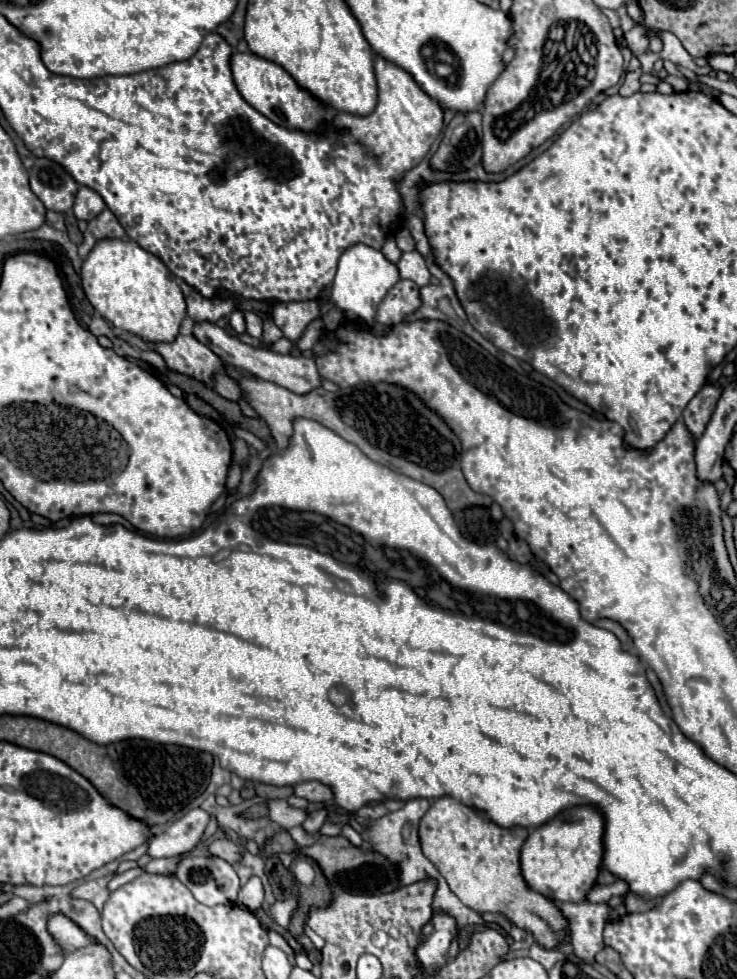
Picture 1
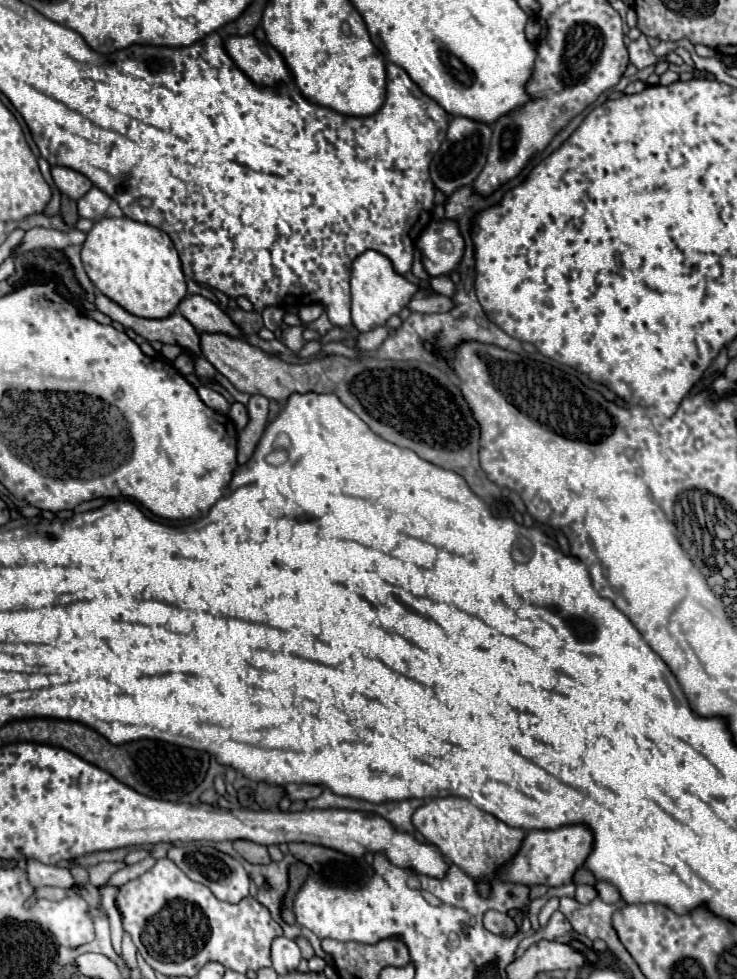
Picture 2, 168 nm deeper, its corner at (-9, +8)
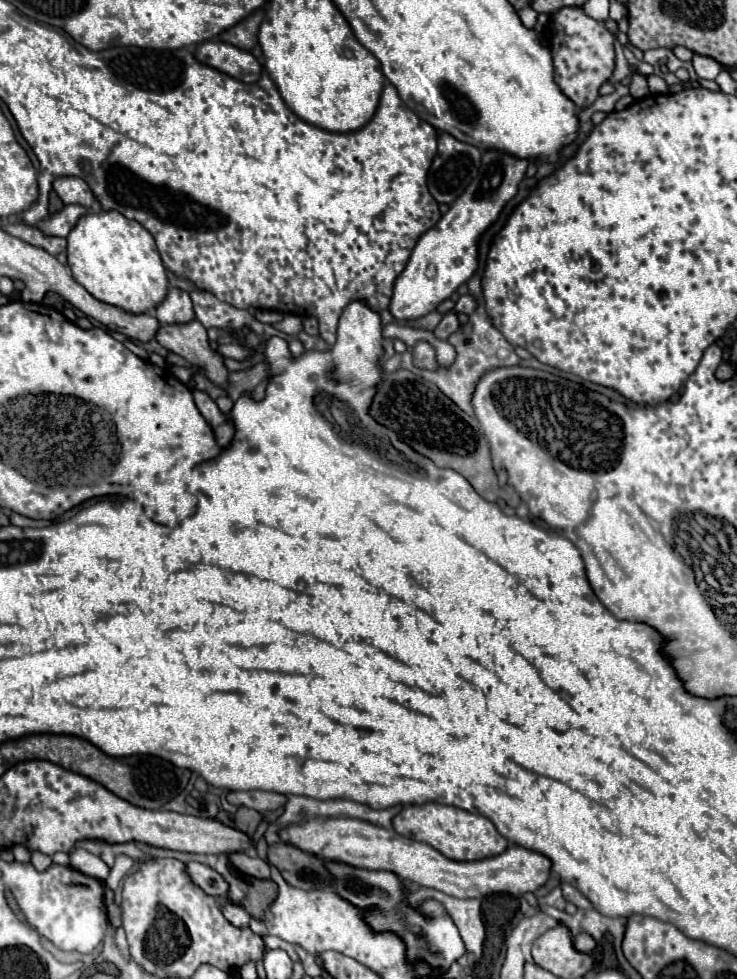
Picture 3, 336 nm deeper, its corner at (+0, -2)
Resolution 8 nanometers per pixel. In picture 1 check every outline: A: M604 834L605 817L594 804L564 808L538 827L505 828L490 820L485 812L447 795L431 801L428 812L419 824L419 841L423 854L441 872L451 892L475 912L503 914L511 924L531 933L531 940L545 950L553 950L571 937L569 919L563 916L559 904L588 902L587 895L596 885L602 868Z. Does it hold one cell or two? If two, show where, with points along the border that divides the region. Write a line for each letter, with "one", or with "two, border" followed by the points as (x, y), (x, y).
A: two, border (529, 828), (519, 851), (520, 872), (532, 889), (558, 904)

